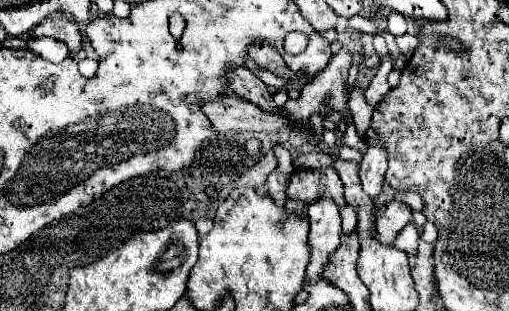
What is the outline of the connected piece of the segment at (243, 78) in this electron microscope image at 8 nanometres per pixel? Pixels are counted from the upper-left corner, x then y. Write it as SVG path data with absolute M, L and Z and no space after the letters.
M242 66L230 74L230 88L240 98L254 102L262 110L278 110L278 106L272 102L270 92L266 90L266 84L246 66Z

